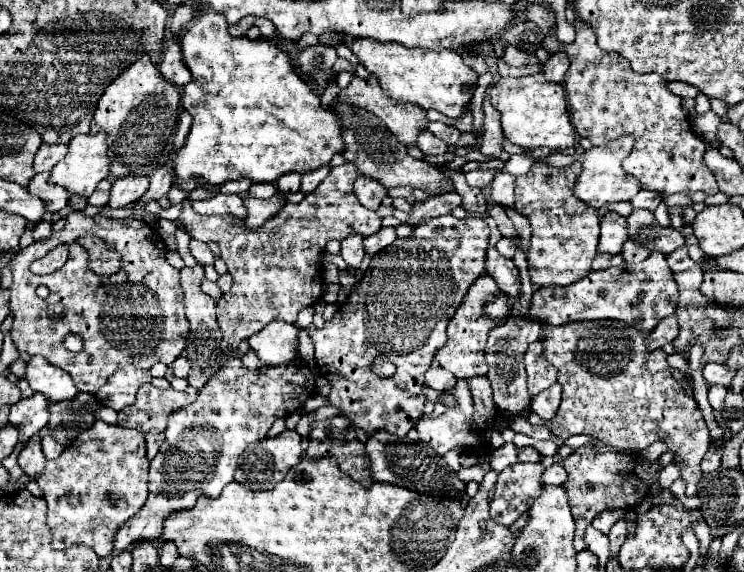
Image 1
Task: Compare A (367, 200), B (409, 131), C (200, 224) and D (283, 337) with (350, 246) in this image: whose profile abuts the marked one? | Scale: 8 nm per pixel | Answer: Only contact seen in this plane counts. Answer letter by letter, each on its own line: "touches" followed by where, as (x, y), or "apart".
A: apart
B: apart
C: touches (352, 234)
D: apart

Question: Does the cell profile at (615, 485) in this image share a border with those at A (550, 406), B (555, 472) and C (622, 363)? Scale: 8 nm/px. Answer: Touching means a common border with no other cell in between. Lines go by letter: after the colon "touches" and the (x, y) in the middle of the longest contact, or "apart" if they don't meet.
A: apart
B: touches (565, 470)
C: touches (615, 450)

